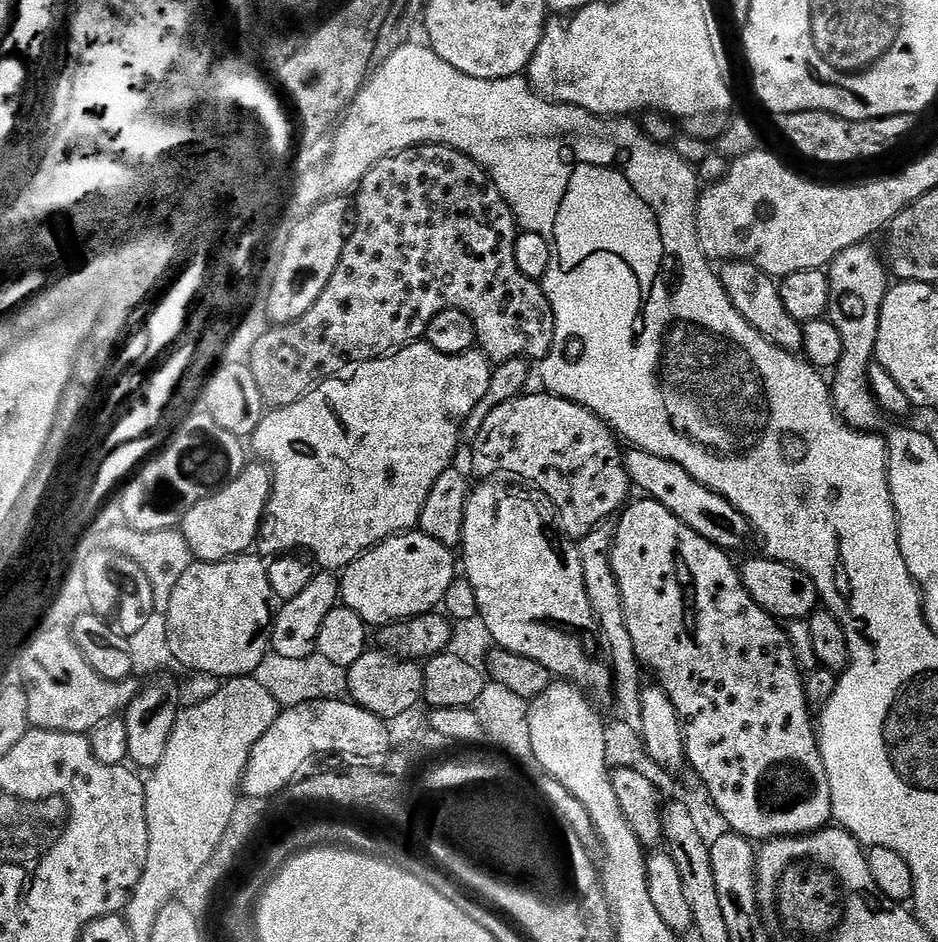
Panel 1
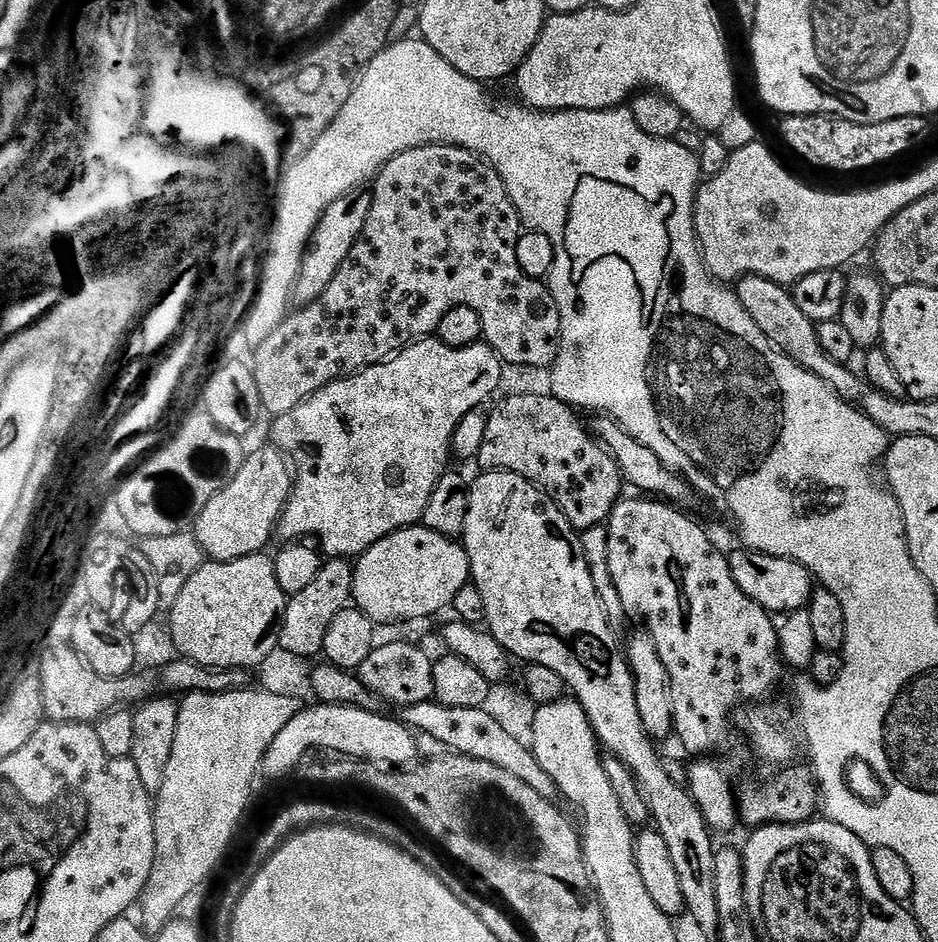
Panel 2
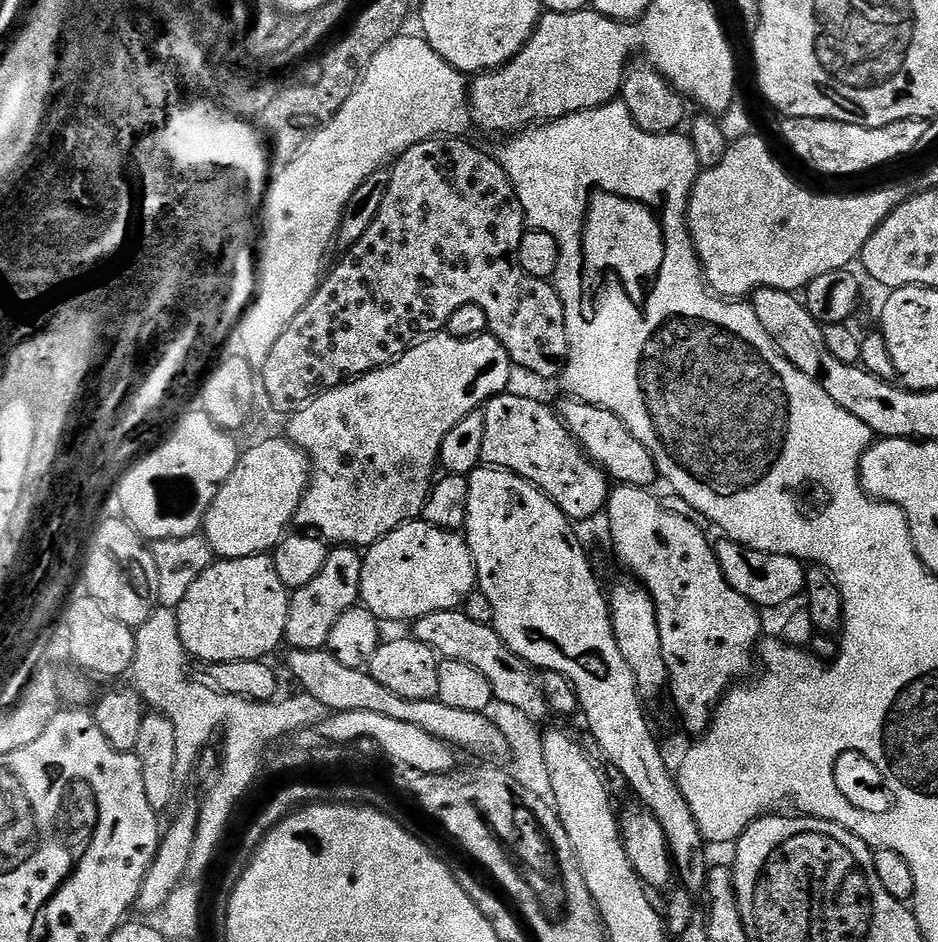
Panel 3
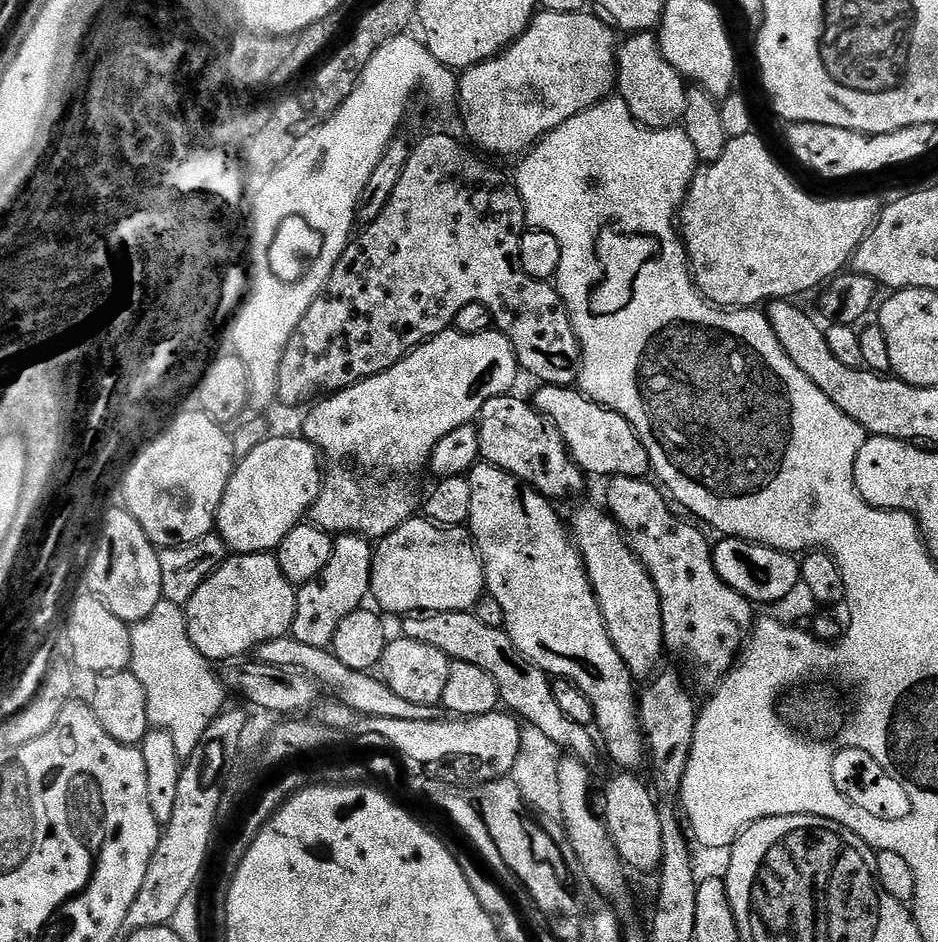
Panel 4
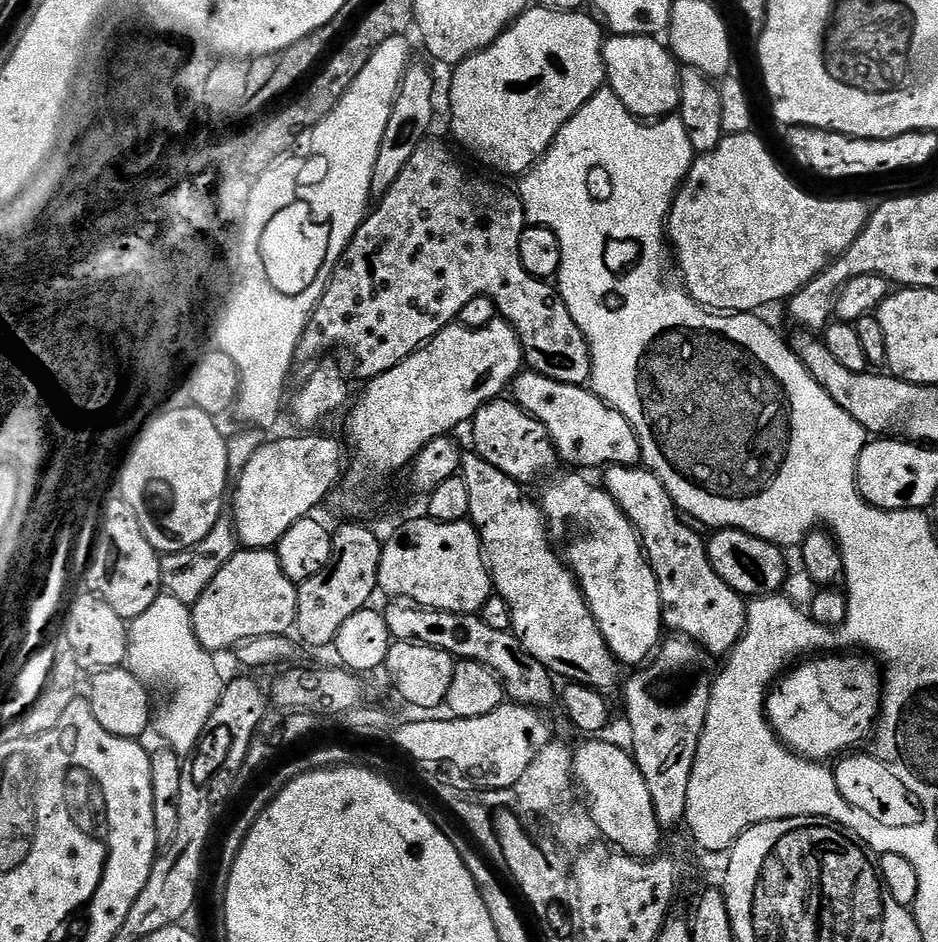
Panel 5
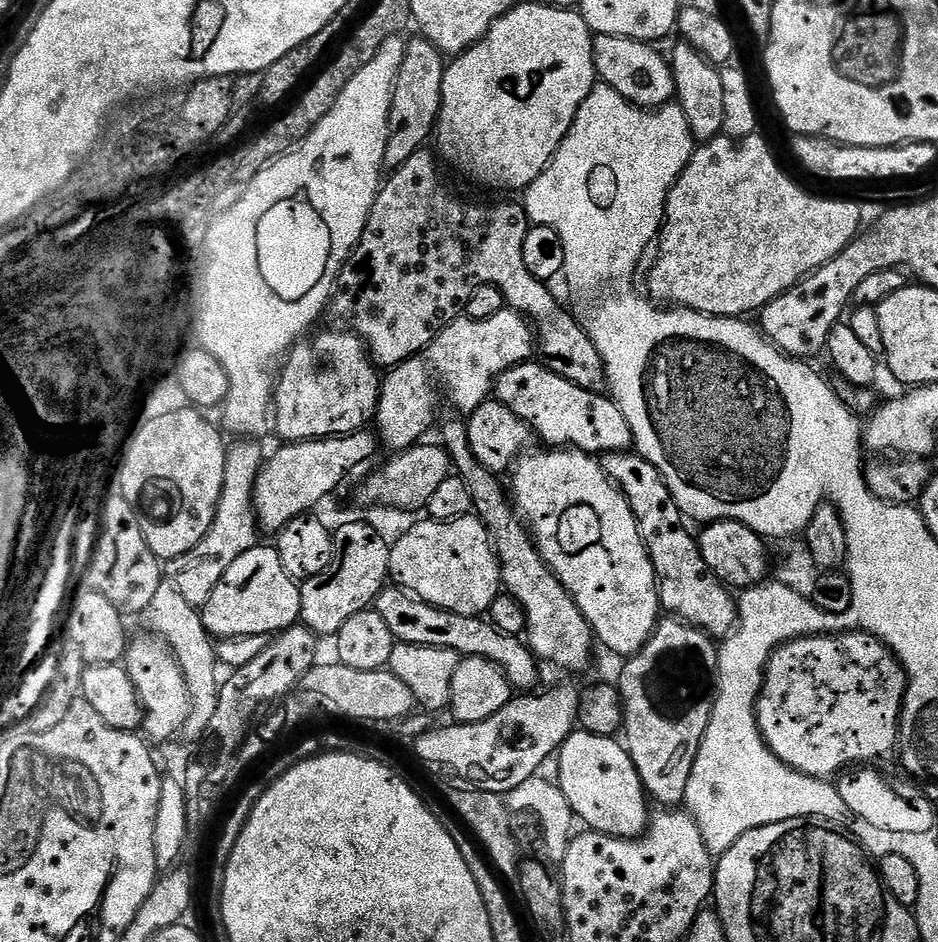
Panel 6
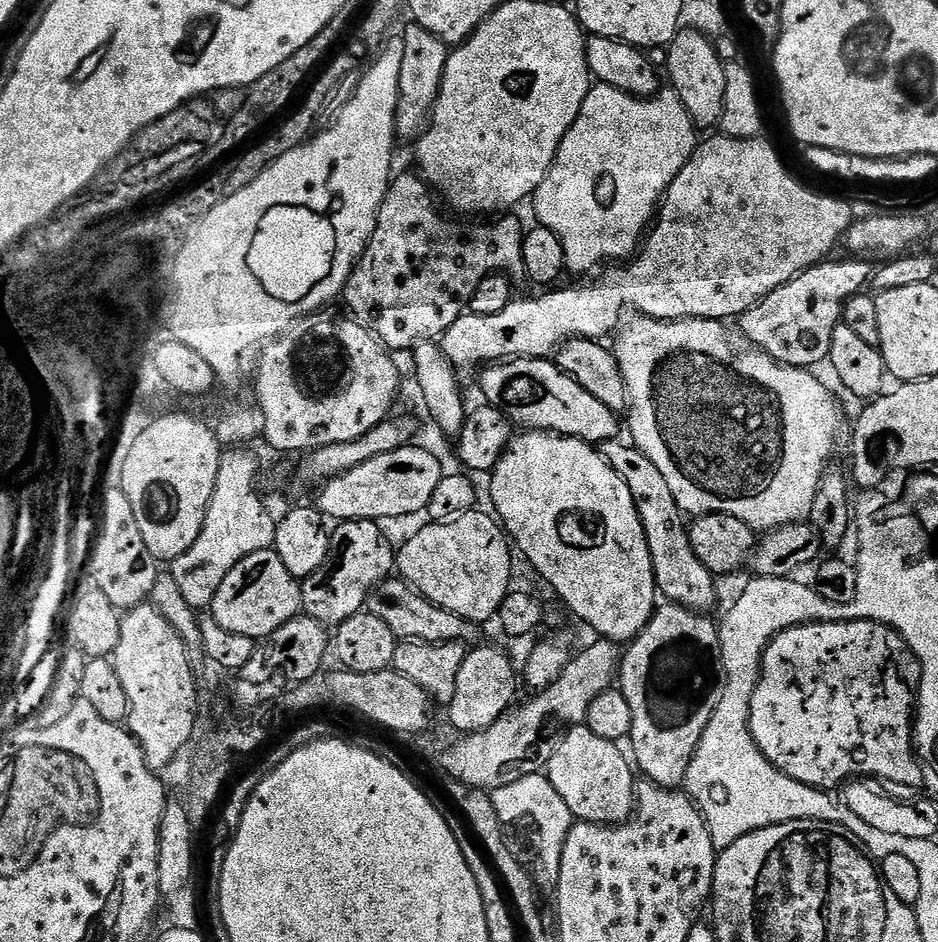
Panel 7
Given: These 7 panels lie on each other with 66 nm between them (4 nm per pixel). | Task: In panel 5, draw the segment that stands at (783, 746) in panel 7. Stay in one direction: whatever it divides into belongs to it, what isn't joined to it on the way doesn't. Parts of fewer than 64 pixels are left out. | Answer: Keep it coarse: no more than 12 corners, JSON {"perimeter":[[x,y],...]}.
{"perimeter":[[820,654],[773,683],[766,715],[828,762],[873,735],[882,672]]}

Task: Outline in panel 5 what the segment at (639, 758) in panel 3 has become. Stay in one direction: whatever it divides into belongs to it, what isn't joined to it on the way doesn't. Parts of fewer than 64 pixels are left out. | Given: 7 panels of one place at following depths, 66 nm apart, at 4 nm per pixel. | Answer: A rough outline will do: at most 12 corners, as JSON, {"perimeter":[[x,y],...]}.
{"perimeter":[[465,455],[512,632],[608,694],[618,661],[520,481]]}

